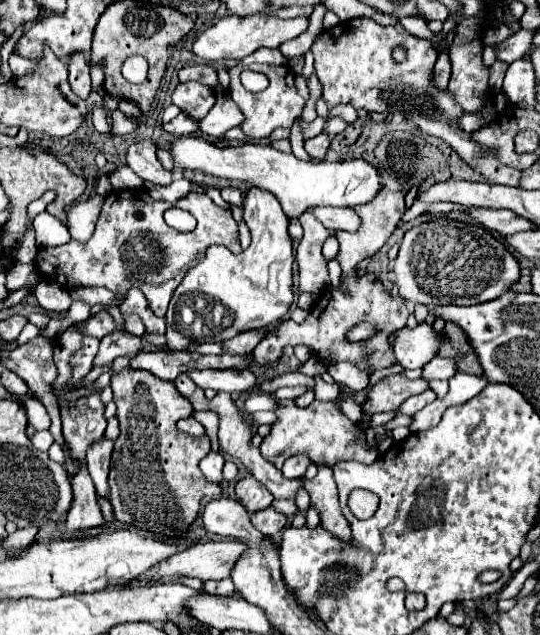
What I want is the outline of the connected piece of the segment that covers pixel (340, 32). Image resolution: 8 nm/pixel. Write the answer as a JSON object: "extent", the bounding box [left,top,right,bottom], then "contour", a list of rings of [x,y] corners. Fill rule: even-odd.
{"extent":[310,17,522,187],"contour":[[[358,17],[322,31],[314,39],[310,51],[314,55],[316,75],[322,83],[322,95],[328,101],[328,107],[338,103],[352,103],[356,109],[366,109],[372,113],[402,113],[408,121],[418,125],[422,133],[444,139],[470,167],[478,169],[490,183],[512,187],[520,185],[522,171],[498,161],[496,153],[482,149],[482,145],[474,141],[470,133],[458,127],[464,109],[456,103],[454,95],[448,89],[434,87],[434,83],[418,83],[432,73],[432,67],[438,59],[438,51],[430,41],[410,35],[402,25],[382,27],[372,19]],[[398,43],[408,49],[408,59],[404,63],[396,63],[390,57]]]}

